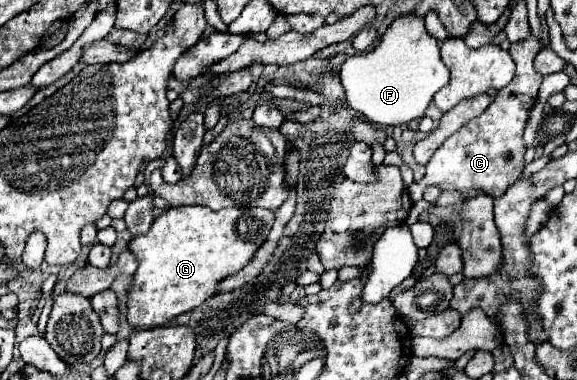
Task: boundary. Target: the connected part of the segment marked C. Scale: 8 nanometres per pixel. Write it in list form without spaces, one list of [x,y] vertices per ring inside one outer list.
[[[536,37],[526,39],[524,43],[510,45],[510,55],[516,63],[514,79],[498,91],[498,95],[482,115],[474,117],[462,129],[450,135],[444,141],[444,145],[432,155],[432,159],[426,165],[426,177],[408,187],[412,202],[423,198],[424,187],[428,185],[438,185],[442,191],[458,193],[480,189],[492,197],[500,197],[508,189],[508,185],[512,185],[520,177],[522,169],[526,167],[524,153],[528,149],[522,135],[528,115],[536,103],[538,87],[542,83],[542,75],[534,69],[534,57],[540,49],[542,47]]]

